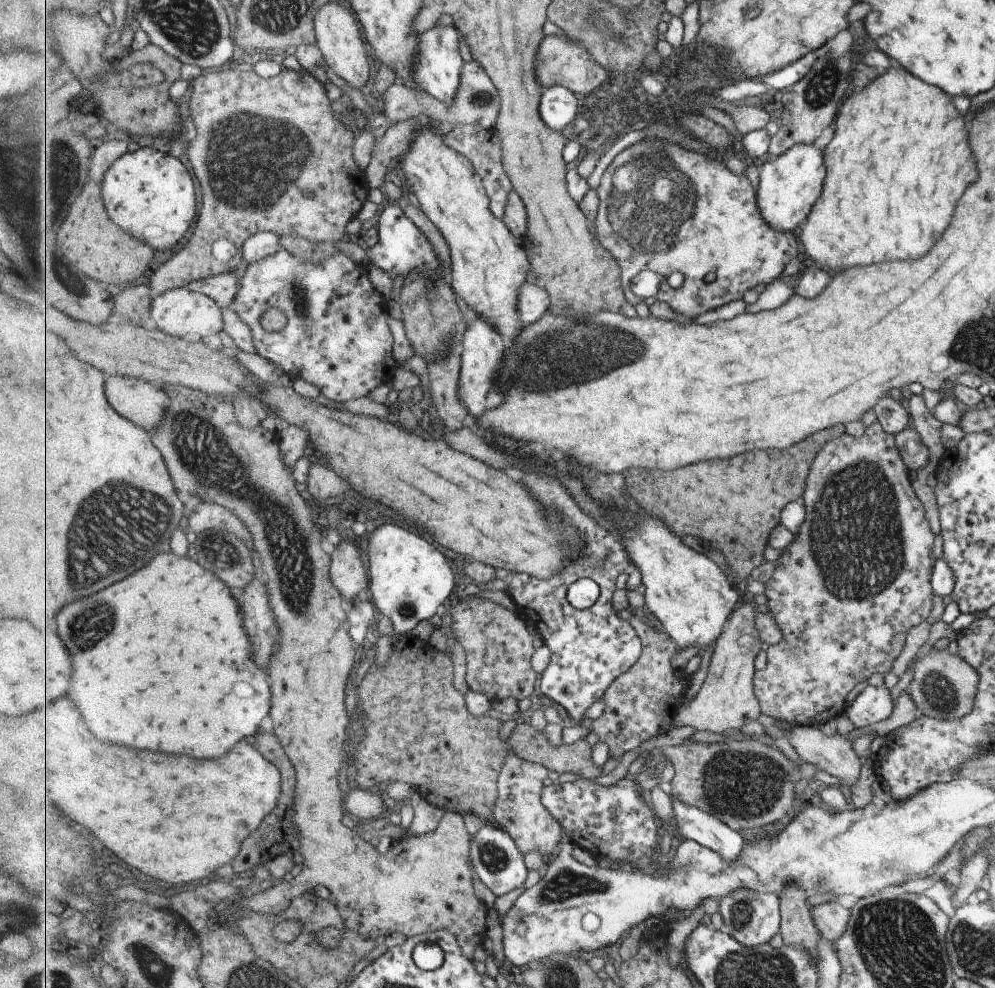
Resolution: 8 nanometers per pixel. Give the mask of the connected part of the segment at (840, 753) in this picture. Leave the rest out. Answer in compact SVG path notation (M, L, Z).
M803 724L792 726L786 738L800 761L811 764L817 773L827 772L827 774L835 776L839 782L842 782L848 788L855 784L859 776L859 768L861 768L861 759L855 754L852 743L863 732L864 730L862 729L854 728L845 735L834 733L833 735L826 736L817 726Z

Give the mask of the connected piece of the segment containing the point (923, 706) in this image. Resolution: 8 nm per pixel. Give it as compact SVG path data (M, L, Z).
M930 649L923 658L917 658L911 664L911 670L913 678L908 683L909 694L921 715L937 720L961 720L971 712L978 676L961 657L951 656L947 649L939 652Z

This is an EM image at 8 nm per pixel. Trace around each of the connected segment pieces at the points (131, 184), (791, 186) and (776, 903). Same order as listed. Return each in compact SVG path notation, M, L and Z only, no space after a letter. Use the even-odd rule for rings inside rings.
M142 147L118 158L106 172L102 195L113 222L139 242L165 250L175 246L197 216L197 194L189 168L173 153Z
M813 143L795 144L791 150L759 168L761 171L756 195L763 218L779 232L797 233L821 190L821 180L825 176L823 151L817 150Z
M747 888L735 890L727 894L722 901L718 901L719 913L724 919L724 930L735 937L737 942L743 946L763 946L769 944L769 940L781 932L782 925L782 906L780 896L775 894L753 892Z

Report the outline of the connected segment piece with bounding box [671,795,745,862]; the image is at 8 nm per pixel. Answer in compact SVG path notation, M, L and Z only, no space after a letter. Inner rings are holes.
M671 795L673 800L673 814L677 818L677 826L683 838L696 840L701 846L711 848L713 852L721 854L727 862L737 862L739 854L743 854L745 841L741 831L733 830L717 816L689 806L683 800Z

